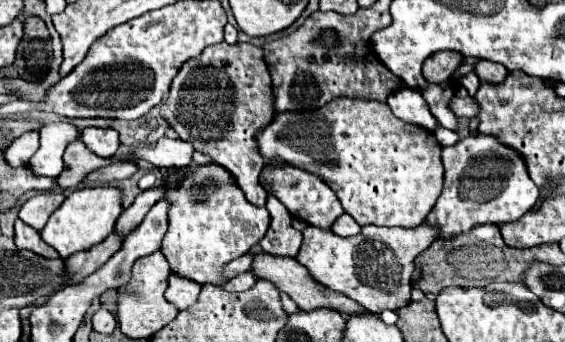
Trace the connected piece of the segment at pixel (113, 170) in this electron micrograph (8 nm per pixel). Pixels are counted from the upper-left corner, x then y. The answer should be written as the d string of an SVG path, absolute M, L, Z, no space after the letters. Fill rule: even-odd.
M115 161L99 171L93 171L91 175L87 175L87 179L83 183L91 183L91 181L101 181L101 183L111 183L111 181L119 181L119 179L127 179L131 175L135 175L139 171L137 163L131 161Z

